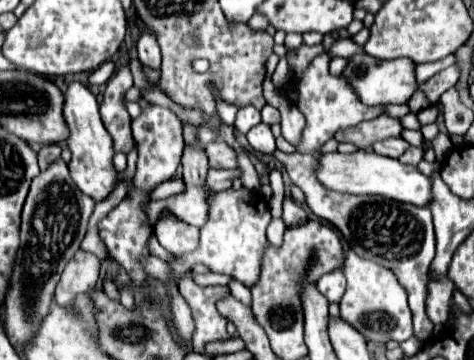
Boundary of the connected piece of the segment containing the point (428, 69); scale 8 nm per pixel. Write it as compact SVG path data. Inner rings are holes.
M448 55L446 58L443 58L442 60L436 62L418 64L416 65L416 70L415 70L416 80L418 83L424 83L432 76L434 76L434 74L456 63L457 61L455 56Z

